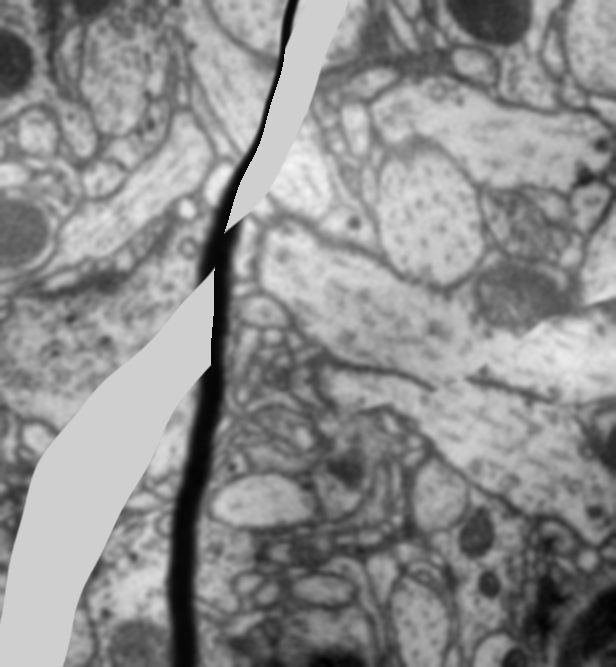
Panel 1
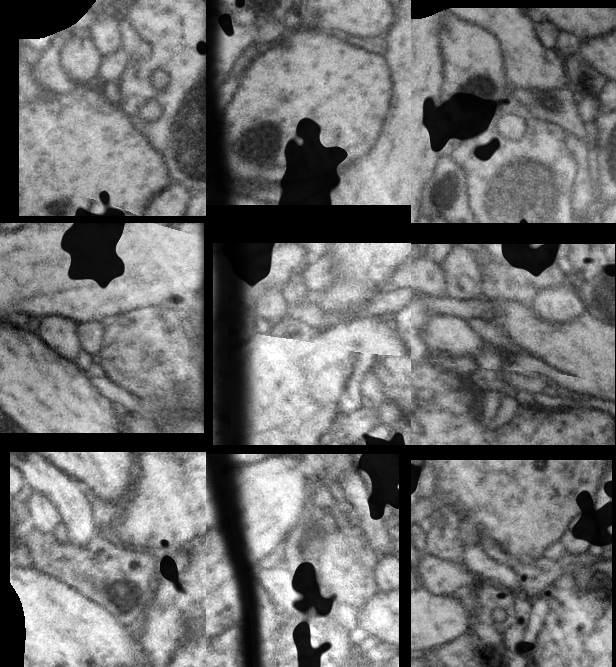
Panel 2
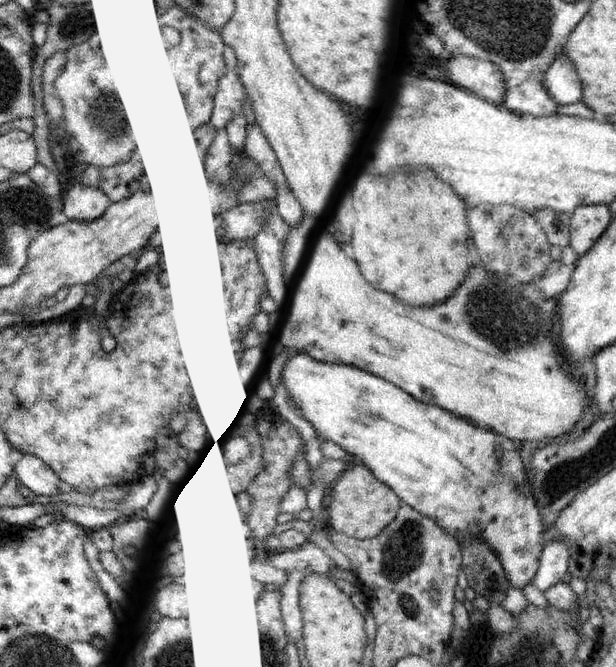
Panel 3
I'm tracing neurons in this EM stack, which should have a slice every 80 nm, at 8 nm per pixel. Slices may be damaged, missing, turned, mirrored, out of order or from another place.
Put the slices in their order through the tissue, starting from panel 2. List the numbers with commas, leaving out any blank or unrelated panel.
2, 3, 1

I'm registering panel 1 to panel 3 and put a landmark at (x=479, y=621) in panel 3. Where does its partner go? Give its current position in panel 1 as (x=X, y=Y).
(x=556, y=586)

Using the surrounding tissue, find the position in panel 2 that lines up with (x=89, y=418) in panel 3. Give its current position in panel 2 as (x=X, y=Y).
(x=514, y=487)

